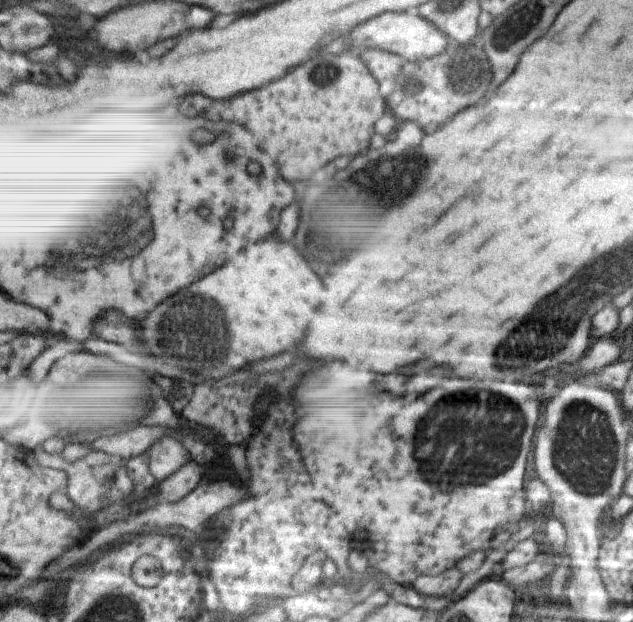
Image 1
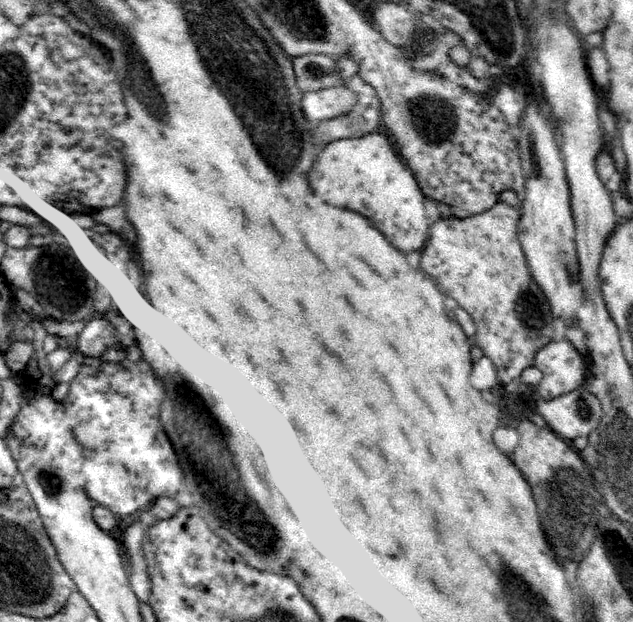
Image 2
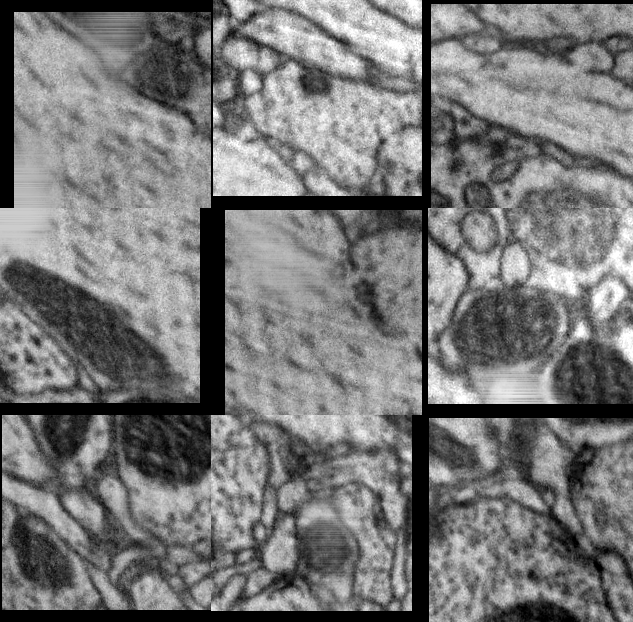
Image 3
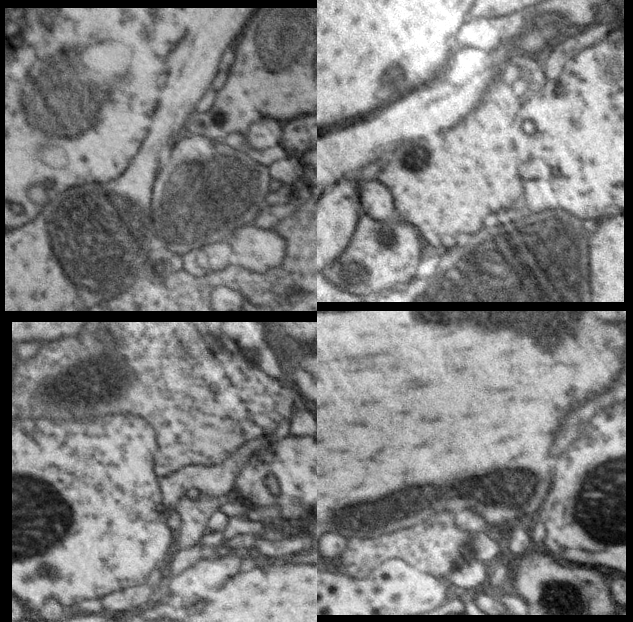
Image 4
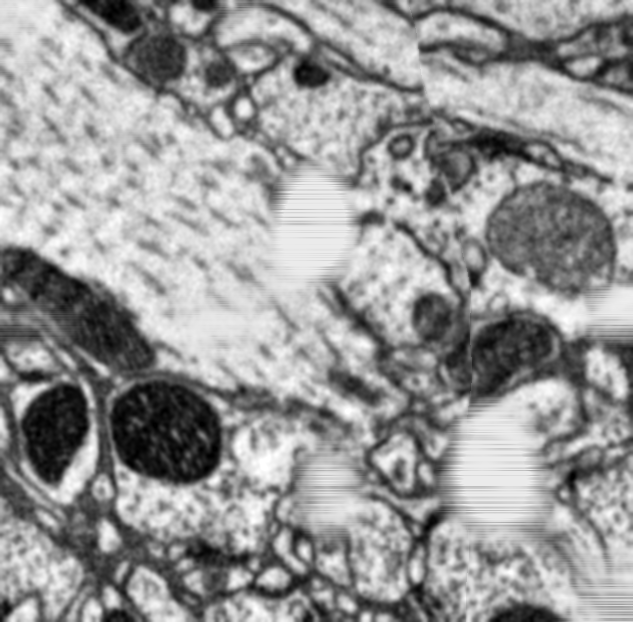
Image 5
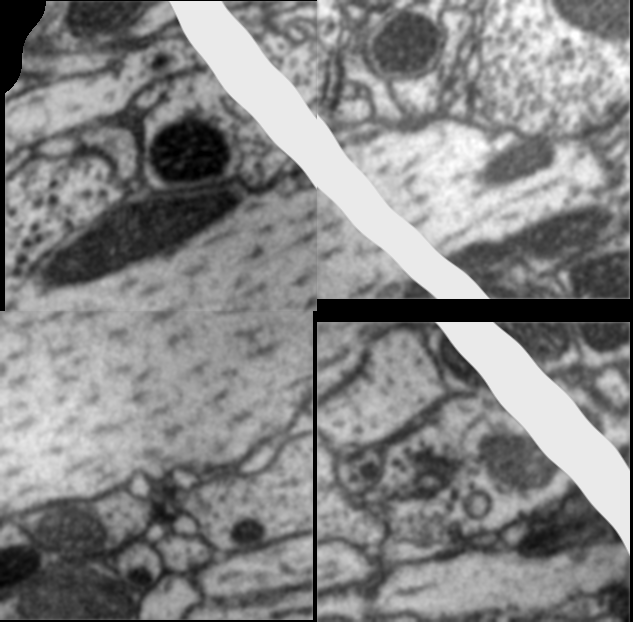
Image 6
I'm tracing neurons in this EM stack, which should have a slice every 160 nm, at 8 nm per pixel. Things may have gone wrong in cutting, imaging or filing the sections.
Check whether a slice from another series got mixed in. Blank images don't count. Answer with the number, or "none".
none

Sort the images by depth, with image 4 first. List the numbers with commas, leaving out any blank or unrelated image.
4, 1, 5, 3, 6, 2

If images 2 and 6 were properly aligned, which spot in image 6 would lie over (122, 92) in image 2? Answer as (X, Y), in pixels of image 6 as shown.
(572, 119)

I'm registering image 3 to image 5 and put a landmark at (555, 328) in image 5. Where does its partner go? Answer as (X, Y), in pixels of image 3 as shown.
(560, 304)

